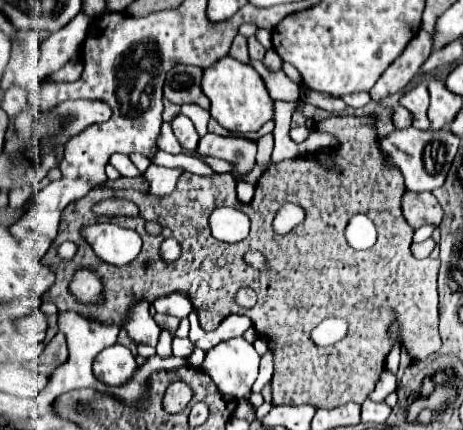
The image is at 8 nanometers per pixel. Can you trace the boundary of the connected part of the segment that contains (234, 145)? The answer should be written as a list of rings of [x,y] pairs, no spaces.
[[[207,134],[199,140],[197,152],[203,156],[215,156],[215,158],[231,162],[233,172],[237,176],[243,176],[243,174],[249,174],[255,166],[257,144],[239,136],[225,138],[217,134]]]

